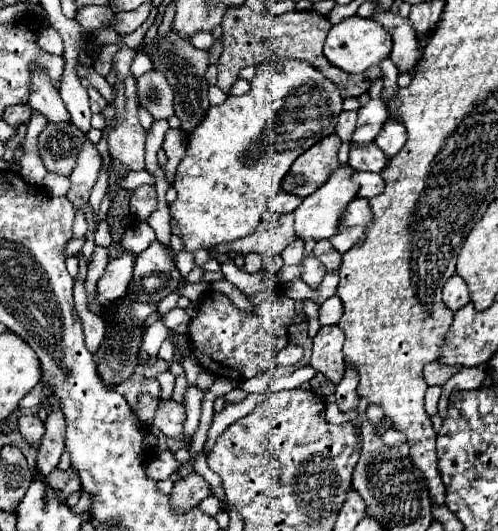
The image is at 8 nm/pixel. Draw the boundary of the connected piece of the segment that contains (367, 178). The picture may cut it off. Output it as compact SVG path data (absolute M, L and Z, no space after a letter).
M356 173L354 183L360 185L358 197L364 197L364 199L372 199L372 197L376 197L376 195L380 195L384 191L382 177L374 175L374 173Z

